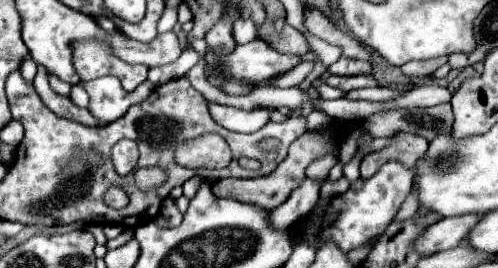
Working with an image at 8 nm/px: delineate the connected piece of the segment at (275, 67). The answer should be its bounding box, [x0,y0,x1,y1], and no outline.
[205,40,300,89]

